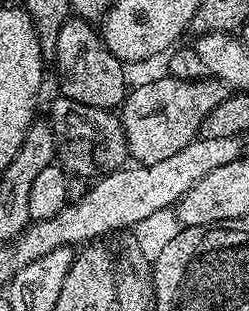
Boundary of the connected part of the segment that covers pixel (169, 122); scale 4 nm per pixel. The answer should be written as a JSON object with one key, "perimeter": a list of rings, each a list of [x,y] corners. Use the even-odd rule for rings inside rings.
{"perimeter":[[[213,77],[196,81],[165,78],[142,83],[135,91],[133,88],[120,108],[129,158],[143,167],[156,165],[156,161],[165,161],[167,157],[180,153],[180,149],[203,130],[208,113],[228,97],[226,84]]]}

